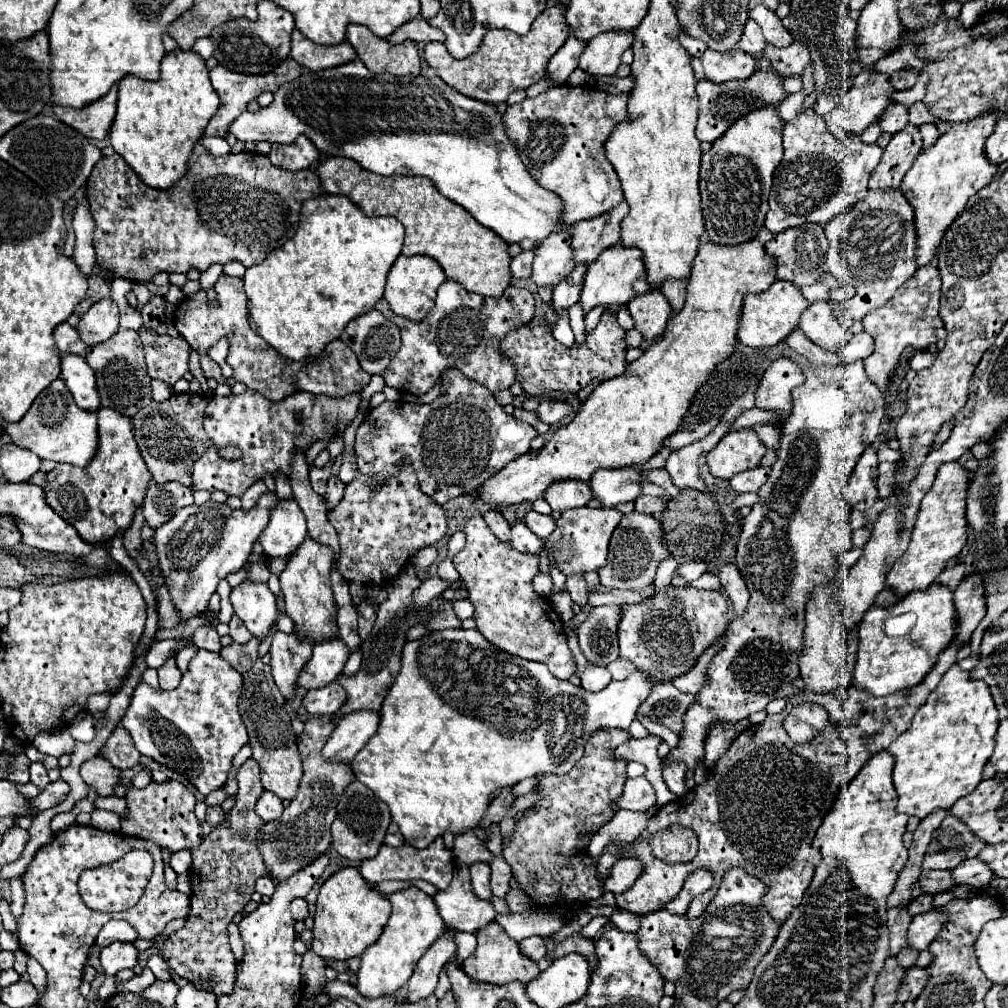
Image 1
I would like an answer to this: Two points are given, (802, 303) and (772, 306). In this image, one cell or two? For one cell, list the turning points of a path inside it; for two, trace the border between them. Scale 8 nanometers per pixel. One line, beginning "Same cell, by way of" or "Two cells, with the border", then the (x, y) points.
Same cell, by way of (787, 303)

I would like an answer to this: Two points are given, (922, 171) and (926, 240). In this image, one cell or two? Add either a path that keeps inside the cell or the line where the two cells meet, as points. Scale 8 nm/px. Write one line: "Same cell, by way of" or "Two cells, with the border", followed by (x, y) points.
Same cell, by way of (930, 208), (934, 228)

